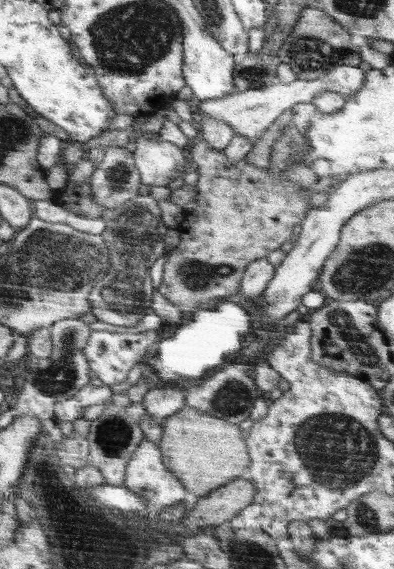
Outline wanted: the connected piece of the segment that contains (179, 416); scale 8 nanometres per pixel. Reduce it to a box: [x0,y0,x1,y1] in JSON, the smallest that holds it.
[159,407,252,497]

